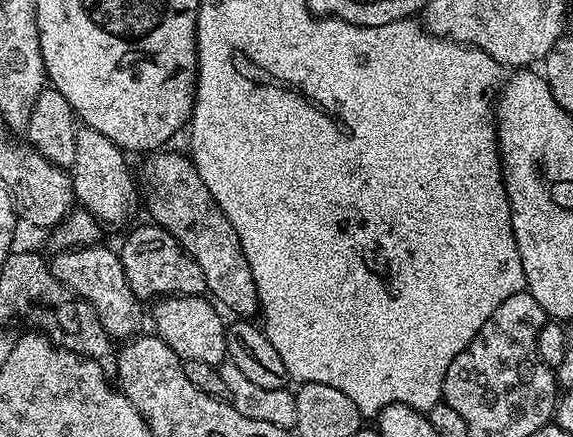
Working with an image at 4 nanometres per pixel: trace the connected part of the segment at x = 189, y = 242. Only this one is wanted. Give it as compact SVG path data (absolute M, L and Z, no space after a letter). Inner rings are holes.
M171 149L151 151L142 163L140 179L144 184L144 207L150 210L155 224L165 227L172 237L176 237L183 249L200 265L204 273L206 290L223 308L235 311L238 317L254 317L259 314L256 281L252 281L252 269L248 269L248 259L232 229L232 221L224 217L220 205L208 193L208 185L200 181L200 173L193 159Z

